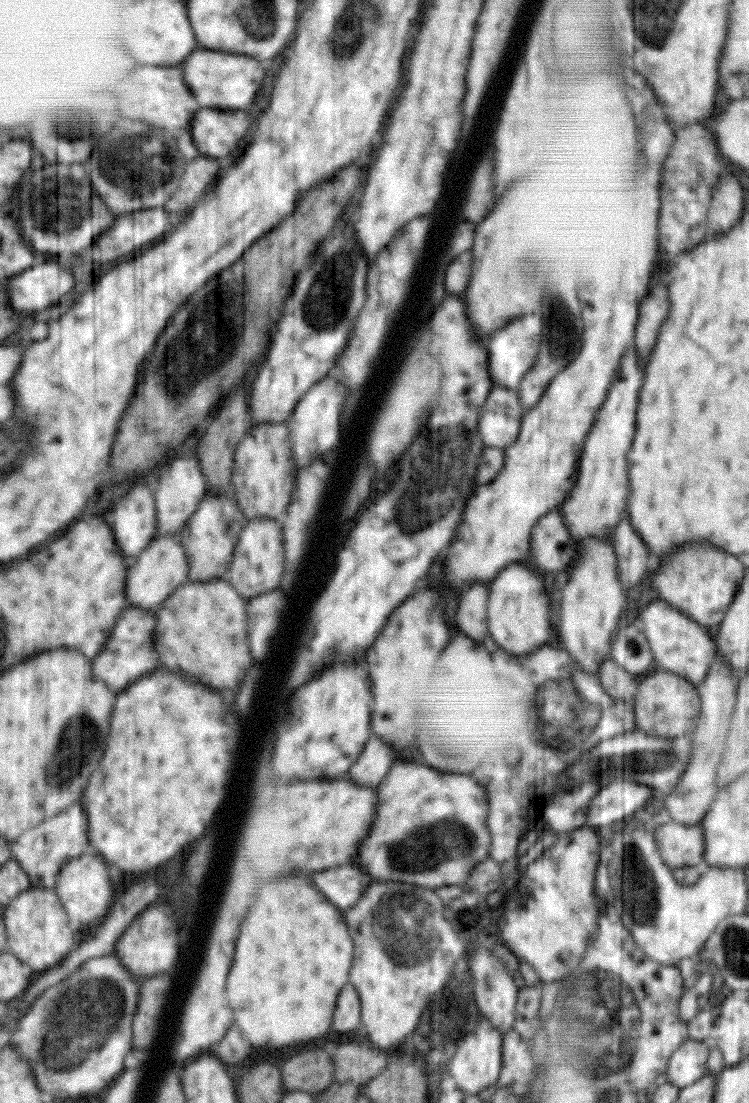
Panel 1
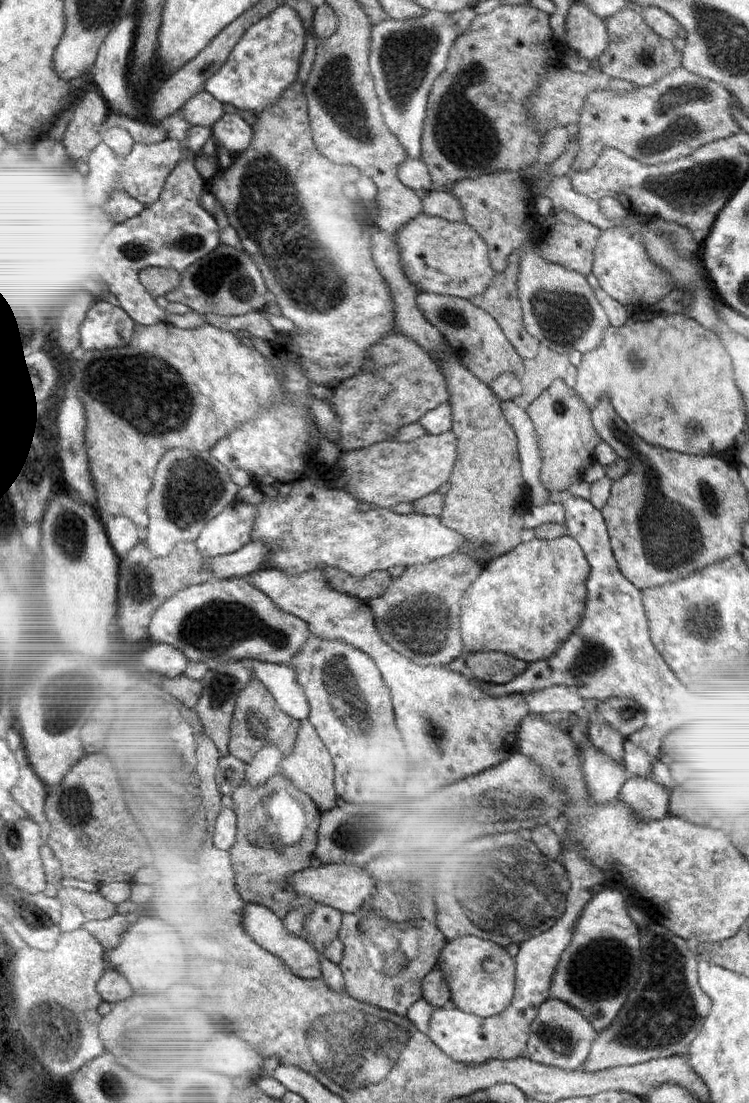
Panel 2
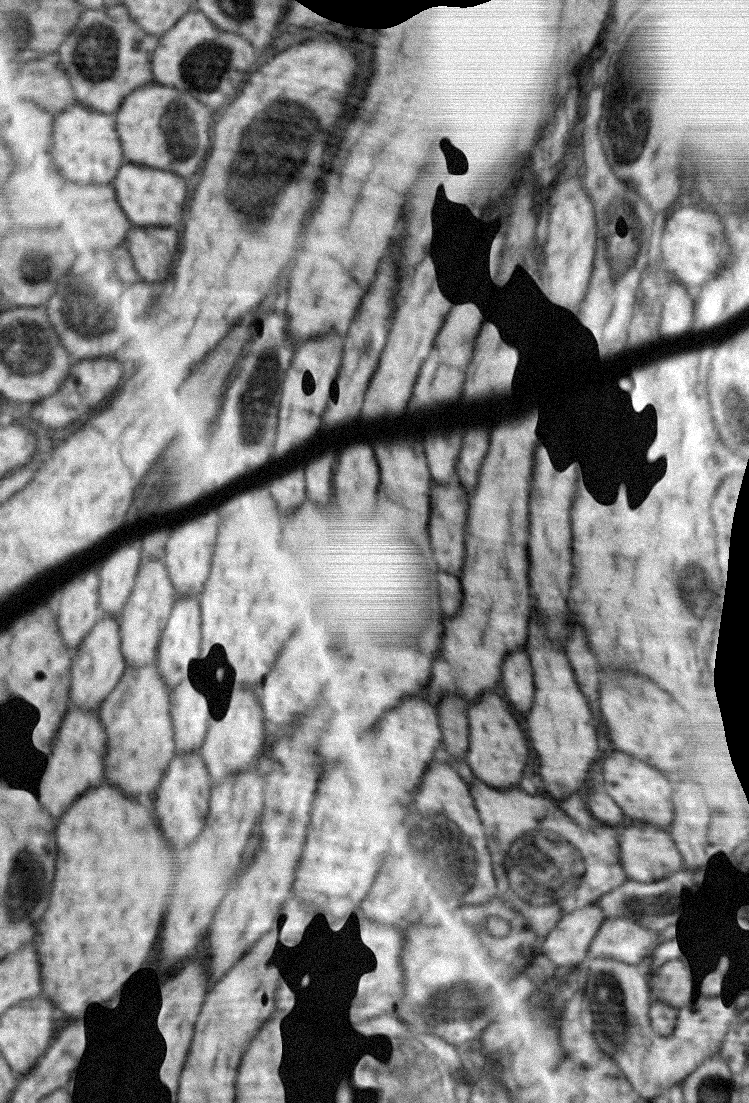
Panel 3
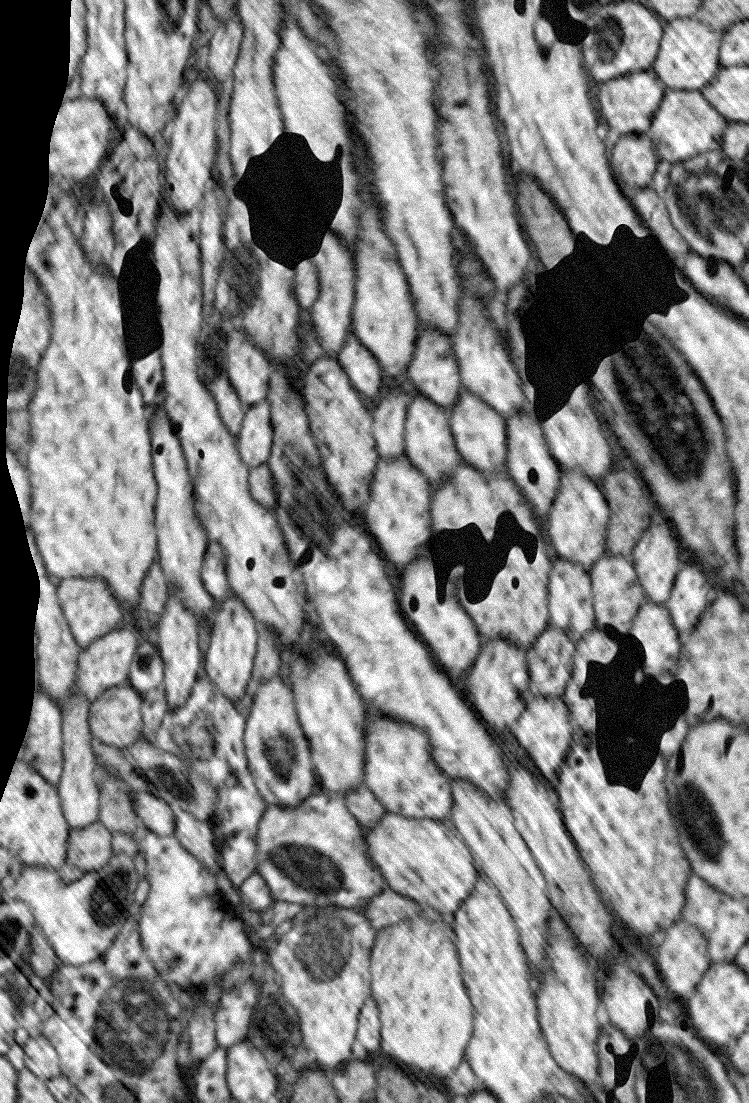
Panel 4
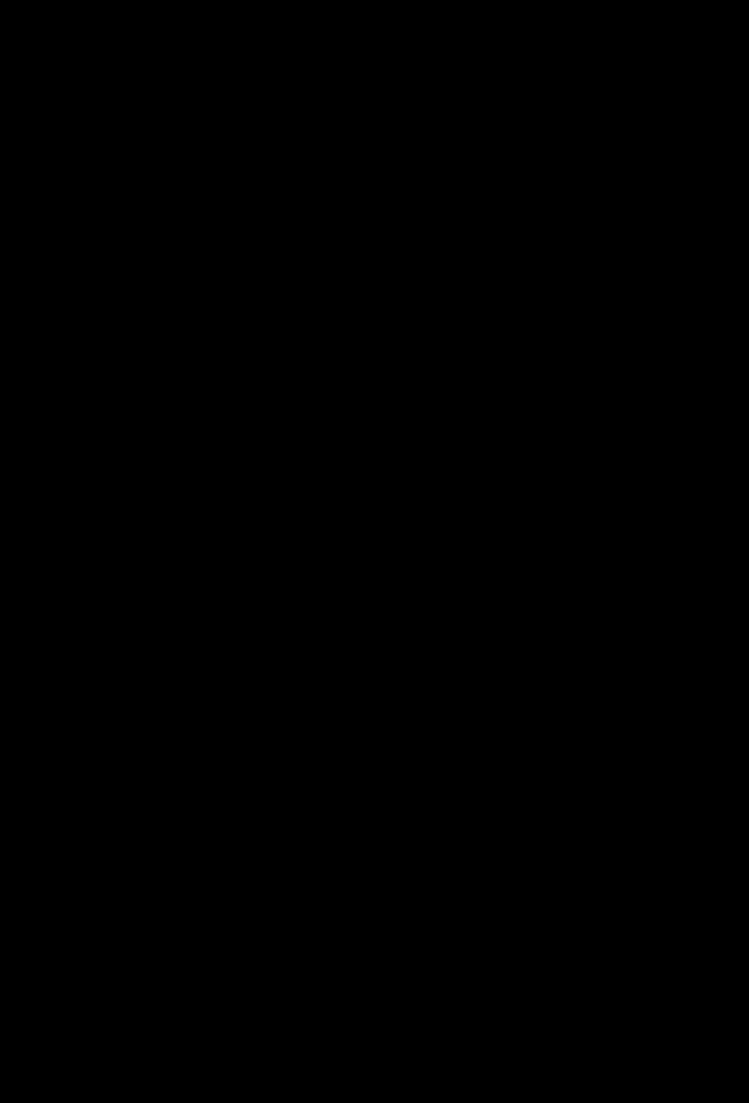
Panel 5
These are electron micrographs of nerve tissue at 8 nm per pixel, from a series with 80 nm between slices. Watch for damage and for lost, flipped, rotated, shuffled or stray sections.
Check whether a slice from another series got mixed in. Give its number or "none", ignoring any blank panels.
2

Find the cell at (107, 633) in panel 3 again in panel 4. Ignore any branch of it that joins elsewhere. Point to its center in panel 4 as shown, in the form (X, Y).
(653, 637)

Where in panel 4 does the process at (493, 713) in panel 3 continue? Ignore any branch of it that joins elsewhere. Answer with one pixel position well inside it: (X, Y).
(231, 653)

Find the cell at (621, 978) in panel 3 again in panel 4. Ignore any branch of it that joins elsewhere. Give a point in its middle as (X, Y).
(83, 918)

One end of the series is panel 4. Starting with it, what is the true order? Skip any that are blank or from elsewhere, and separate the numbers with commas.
4, 1, 3

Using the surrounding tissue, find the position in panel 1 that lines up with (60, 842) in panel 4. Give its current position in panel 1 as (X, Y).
(702, 848)

